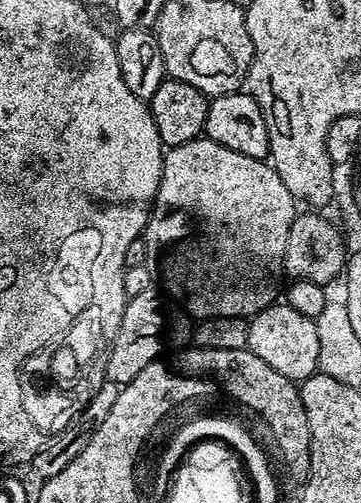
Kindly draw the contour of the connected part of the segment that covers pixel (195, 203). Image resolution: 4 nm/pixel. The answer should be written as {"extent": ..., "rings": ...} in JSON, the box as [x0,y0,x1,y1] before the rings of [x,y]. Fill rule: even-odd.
{"extent":[144,135,296,319],"rings":[[[203,135],[197,137],[195,141],[189,141],[183,145],[175,145],[165,150],[162,159],[162,178],[158,193],[154,197],[154,208],[150,210],[150,220],[146,223],[144,236],[146,244],[151,254],[158,253],[161,249],[167,249],[174,256],[174,261],[178,264],[178,273],[186,280],[186,293],[190,296],[189,308],[195,309],[202,317],[223,317],[232,315],[233,317],[245,317],[247,319],[259,313],[261,309],[266,309],[274,300],[274,289],[266,281],[258,281],[261,277],[266,277],[269,273],[283,272],[282,256],[286,254],[286,244],[288,243],[288,231],[292,227],[296,216],[296,198],[290,194],[290,189],[284,187],[280,175],[274,170],[273,164],[266,161],[257,161],[248,155],[240,155],[240,151],[232,151],[220,143],[211,141],[209,137]]]}

